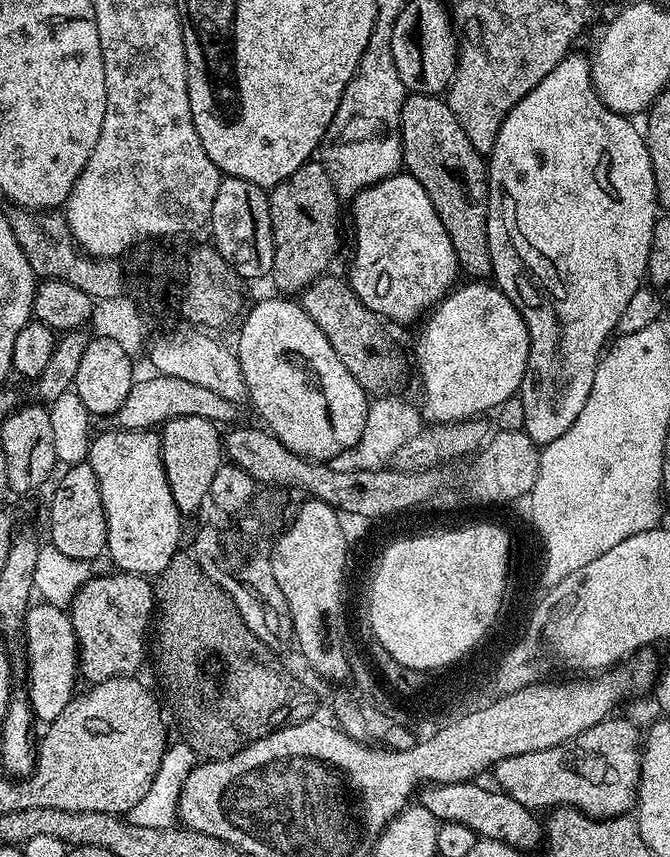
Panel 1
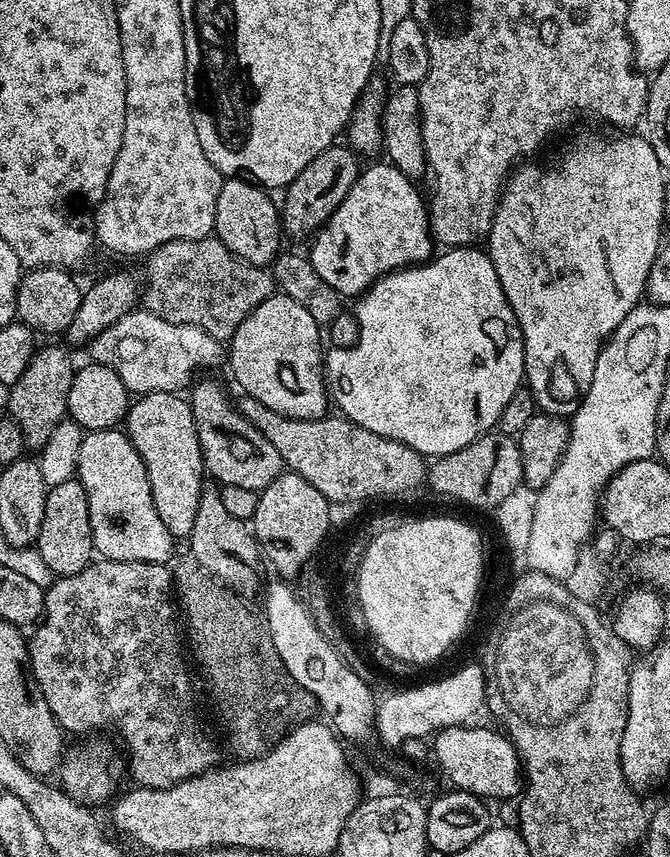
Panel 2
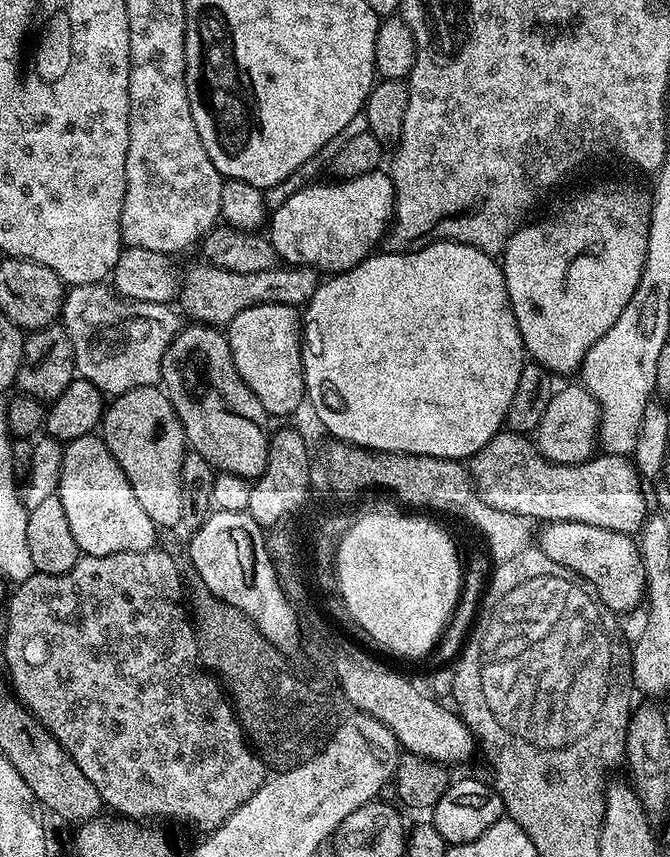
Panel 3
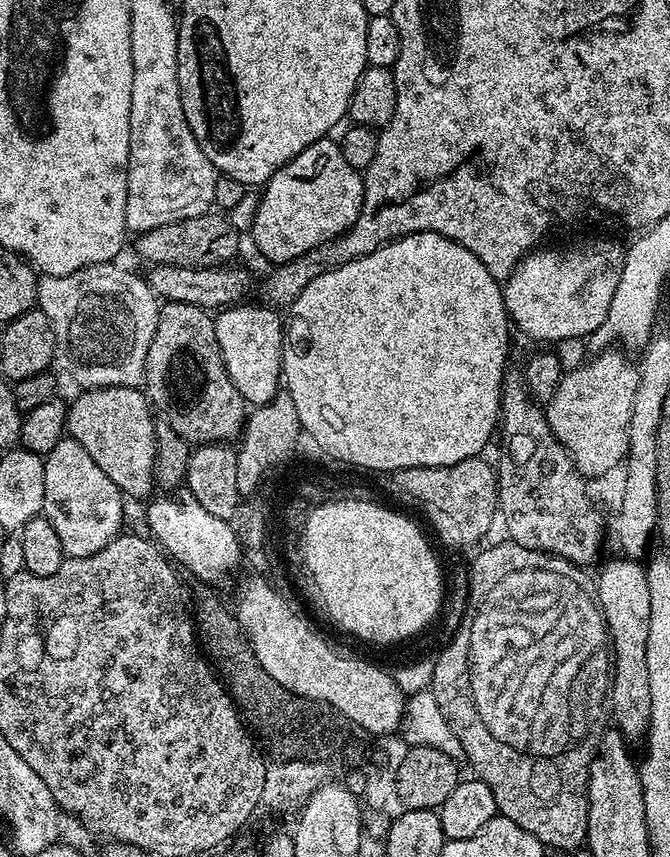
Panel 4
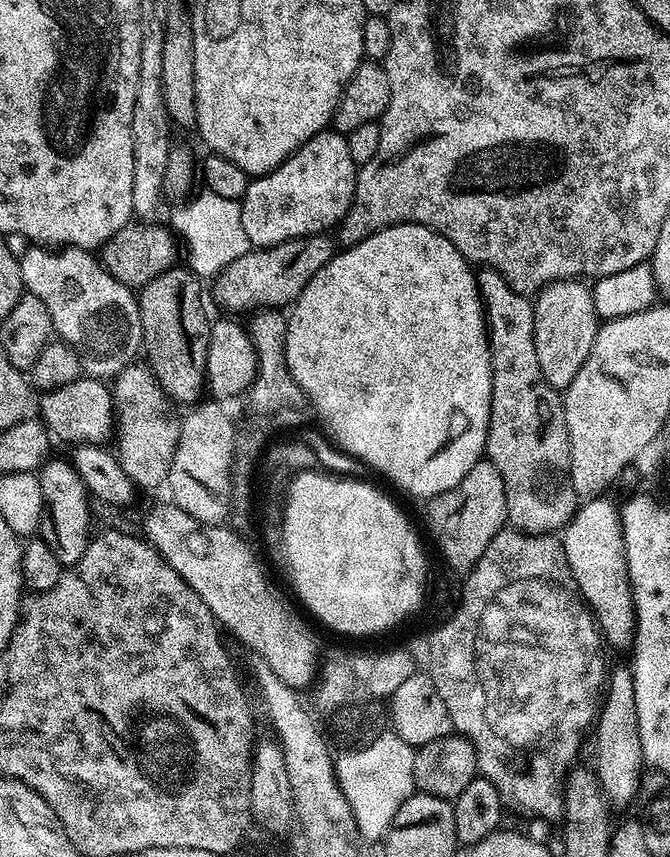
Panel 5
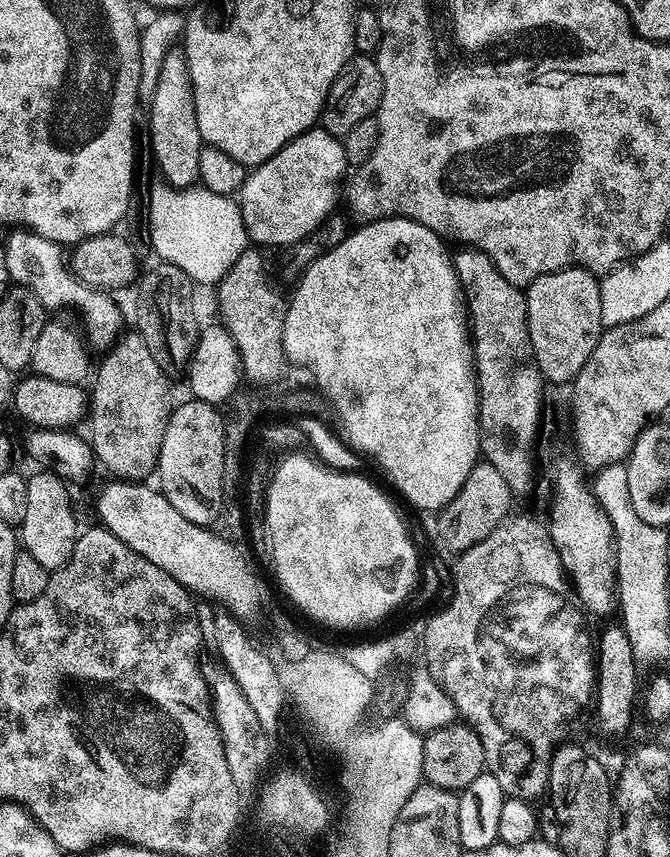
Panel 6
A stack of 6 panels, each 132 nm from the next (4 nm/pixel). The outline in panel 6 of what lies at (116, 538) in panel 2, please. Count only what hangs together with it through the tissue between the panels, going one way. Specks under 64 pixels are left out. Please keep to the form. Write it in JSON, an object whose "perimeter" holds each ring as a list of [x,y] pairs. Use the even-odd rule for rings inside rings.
{"perimeter":[[[36,470],[28,476],[26,486],[26,518],[18,525],[18,540],[23,551],[49,570],[60,568],[72,556],[78,527],[72,513],[72,500],[68,497],[69,485],[54,472]]]}

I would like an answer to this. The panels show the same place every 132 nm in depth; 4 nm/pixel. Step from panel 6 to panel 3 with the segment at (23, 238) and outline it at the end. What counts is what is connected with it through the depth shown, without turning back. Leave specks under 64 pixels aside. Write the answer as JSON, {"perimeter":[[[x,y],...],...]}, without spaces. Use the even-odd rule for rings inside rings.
{"perimeter":[[[104,282],[69,287],[62,323],[74,346],[77,377],[89,380],[112,398],[138,386],[159,385],[162,358],[182,327],[181,317],[178,312],[176,317],[175,311],[167,304],[126,300]]]}

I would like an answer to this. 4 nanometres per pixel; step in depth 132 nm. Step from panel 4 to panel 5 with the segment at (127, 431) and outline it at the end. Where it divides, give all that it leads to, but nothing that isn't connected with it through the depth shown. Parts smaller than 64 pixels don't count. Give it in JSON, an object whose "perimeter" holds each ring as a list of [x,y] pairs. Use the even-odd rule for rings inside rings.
{"perimeter":[[[77,378],[66,385],[45,391],[40,398],[39,419],[44,421],[49,433],[57,441],[65,440],[71,446],[81,442],[100,446],[108,435],[113,435],[113,389],[103,379]]]}

